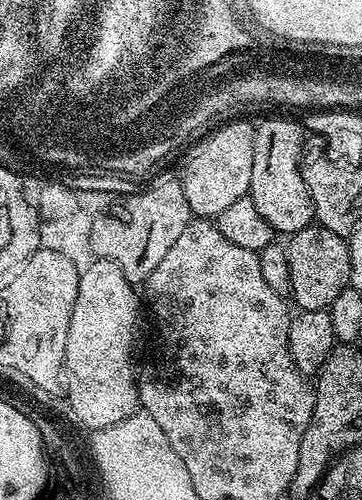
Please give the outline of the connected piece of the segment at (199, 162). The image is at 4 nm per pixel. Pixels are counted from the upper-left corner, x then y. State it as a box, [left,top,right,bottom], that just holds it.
[179,121,255,219]

